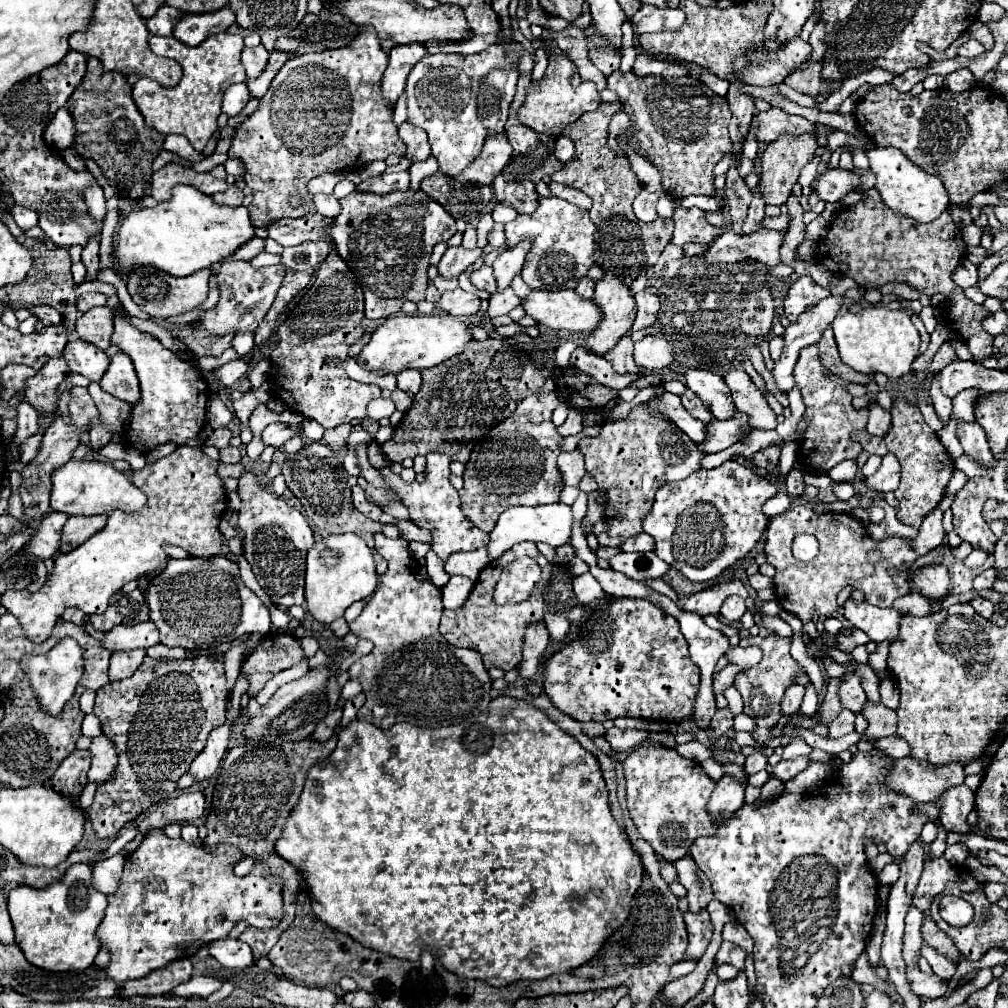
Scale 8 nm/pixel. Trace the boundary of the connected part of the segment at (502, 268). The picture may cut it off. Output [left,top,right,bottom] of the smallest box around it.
[493,239,531,291]

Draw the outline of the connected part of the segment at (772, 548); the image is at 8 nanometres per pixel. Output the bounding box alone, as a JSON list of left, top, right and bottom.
[765,505,919,623]

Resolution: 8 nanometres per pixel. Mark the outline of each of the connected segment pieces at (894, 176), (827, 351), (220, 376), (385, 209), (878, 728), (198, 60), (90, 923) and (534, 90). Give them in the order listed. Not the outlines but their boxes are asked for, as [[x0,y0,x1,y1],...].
[[867,147,949,223],[817,329,871,385],[215,357,249,387],[327,191,455,319],[857,703,897,753],[133,33,247,151],[7,863,107,971],[517,55,601,135]]

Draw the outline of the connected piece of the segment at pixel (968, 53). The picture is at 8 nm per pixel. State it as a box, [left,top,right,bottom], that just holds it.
[957,39,985,59]

